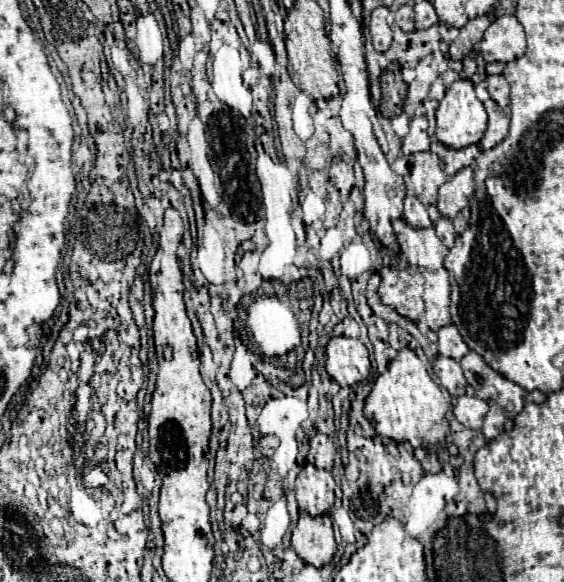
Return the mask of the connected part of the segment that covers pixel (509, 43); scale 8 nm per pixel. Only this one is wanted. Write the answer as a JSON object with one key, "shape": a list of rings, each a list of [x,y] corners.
{"shape":[[[516,16],[496,18],[480,40],[480,54],[484,62],[512,62],[524,52],[526,36]]]}

